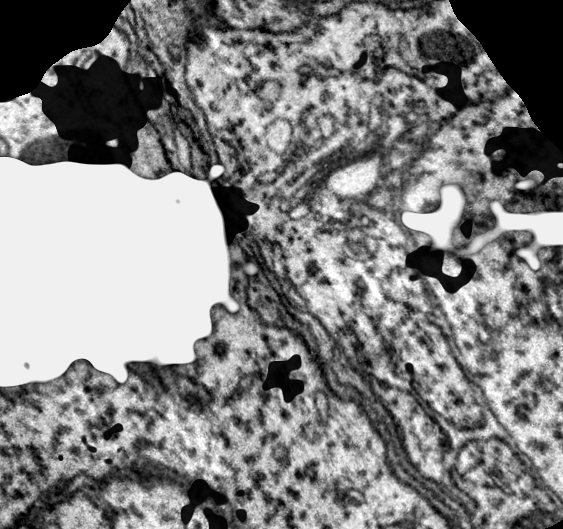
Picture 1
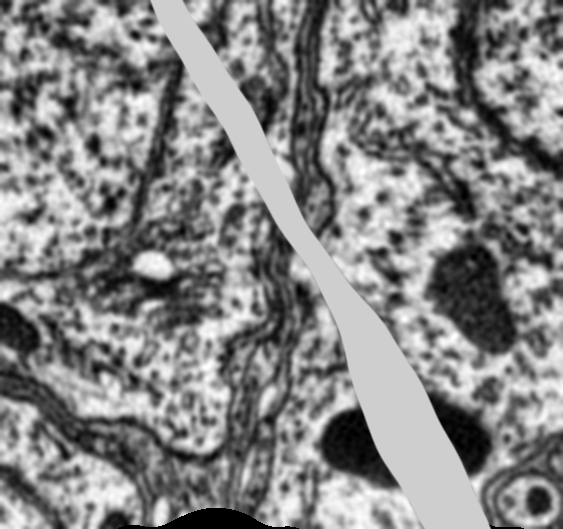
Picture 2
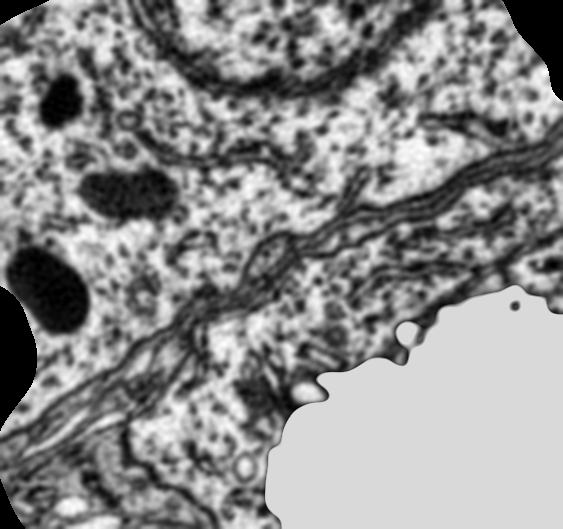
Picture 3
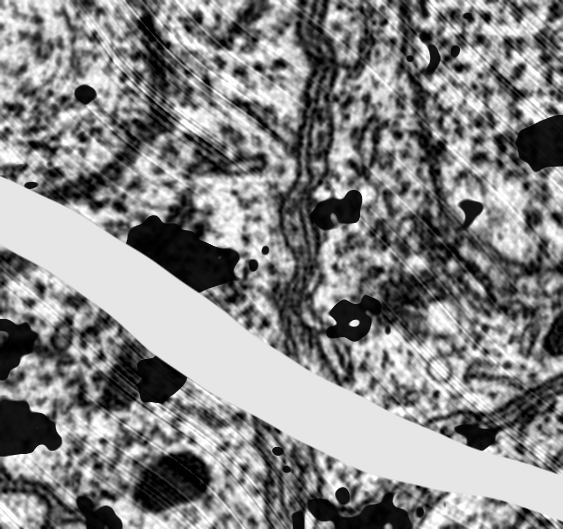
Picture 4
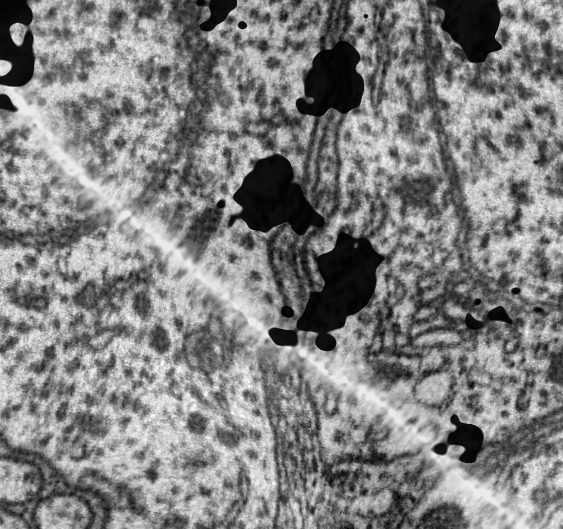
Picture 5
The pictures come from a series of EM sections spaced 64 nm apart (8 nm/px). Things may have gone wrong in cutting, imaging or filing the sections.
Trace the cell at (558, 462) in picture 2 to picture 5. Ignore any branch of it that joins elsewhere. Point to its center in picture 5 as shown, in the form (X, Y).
(10, 481)

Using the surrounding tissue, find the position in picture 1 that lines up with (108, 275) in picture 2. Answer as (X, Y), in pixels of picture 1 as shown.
(391, 148)

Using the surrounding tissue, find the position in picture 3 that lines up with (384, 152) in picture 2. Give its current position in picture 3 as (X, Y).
(288, 175)

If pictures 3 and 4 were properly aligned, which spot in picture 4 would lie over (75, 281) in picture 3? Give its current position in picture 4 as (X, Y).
(174, 455)

